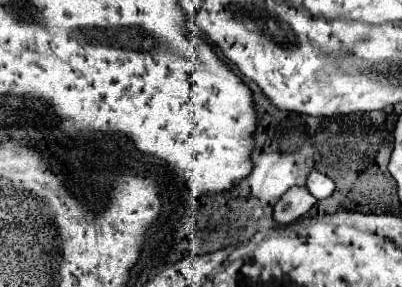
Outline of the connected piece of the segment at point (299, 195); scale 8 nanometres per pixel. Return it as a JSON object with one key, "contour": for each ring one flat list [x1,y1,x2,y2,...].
{"contour":[[290,187,274,207,274,219,278,223,292,223,304,217,314,205,316,197,306,187]]}

